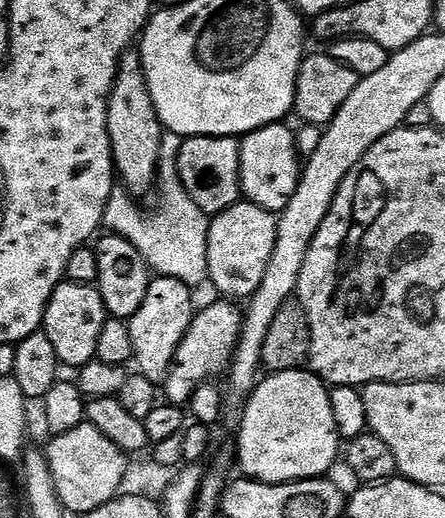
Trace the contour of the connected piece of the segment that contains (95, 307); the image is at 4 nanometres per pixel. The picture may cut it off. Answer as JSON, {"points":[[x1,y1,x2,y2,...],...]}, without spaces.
{"points":[[64,280,49,300,41,330,49,336,60,363,64,367,78,368,96,361,97,336,101,336,101,328,107,323,108,317,98,285]]}

